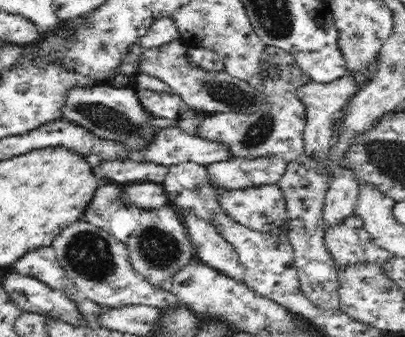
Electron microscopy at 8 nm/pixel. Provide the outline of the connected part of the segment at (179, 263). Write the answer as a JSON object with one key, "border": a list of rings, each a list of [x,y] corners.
{"border":[[[105,186],[95,196],[87,212],[87,221],[100,227],[120,241],[127,248],[127,260],[136,276],[149,285],[161,287],[166,281],[183,271],[190,263],[198,260],[195,248],[191,245],[182,218],[177,215],[172,204],[159,209],[142,210],[115,200],[118,192],[115,186]]]}

